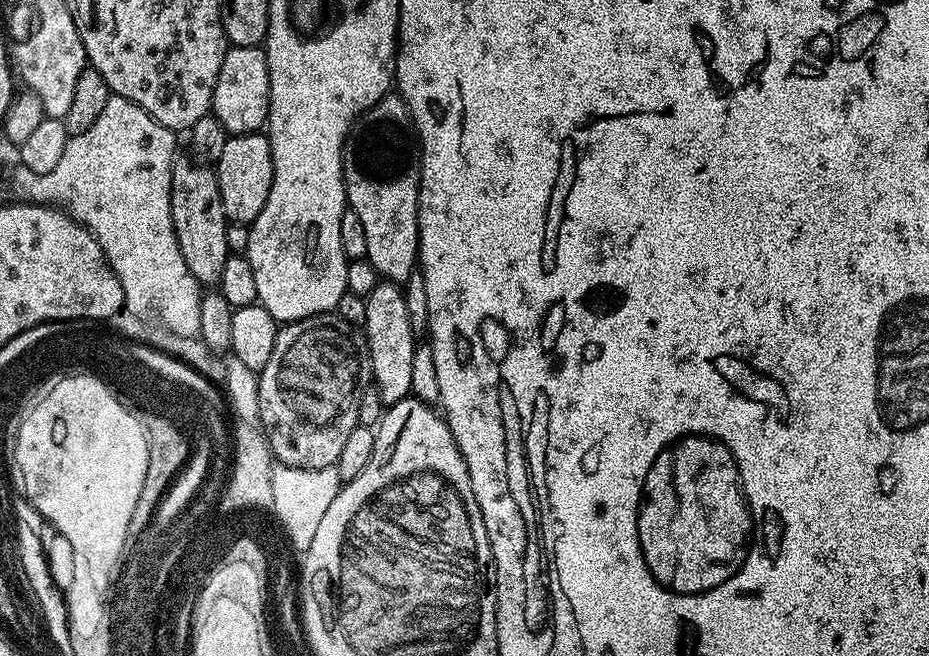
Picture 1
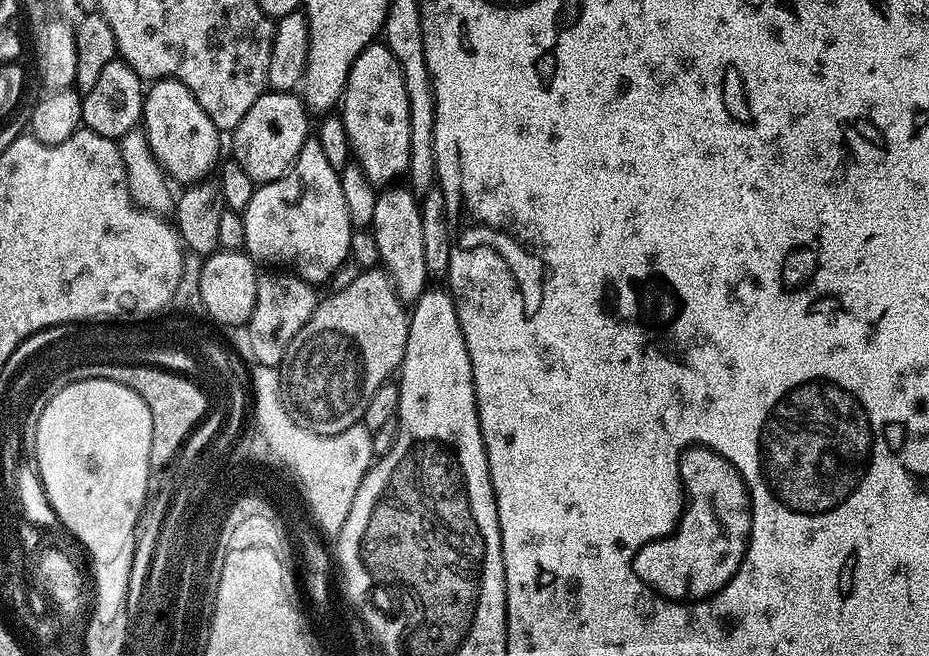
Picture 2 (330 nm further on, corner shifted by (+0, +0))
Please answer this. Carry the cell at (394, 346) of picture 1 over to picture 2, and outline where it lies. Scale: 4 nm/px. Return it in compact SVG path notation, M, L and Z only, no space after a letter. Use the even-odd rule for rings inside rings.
M388 186L377 195L374 218L370 230L378 242L378 254L388 277L396 288L396 293L405 305L412 306L425 288L429 287L430 277L426 270L426 253L422 242L422 218L418 197L411 187Z

